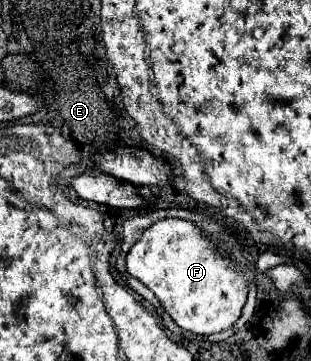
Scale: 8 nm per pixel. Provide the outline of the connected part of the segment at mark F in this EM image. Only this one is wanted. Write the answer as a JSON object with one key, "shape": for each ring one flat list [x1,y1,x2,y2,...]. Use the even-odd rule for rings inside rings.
{"shape":[[161,219,153,223,149,229,141,233,139,241,129,249,125,261,127,261,127,273,139,279,145,287,149,287,157,295,163,309,173,317,173,321,181,329,197,333,197,335,211,335,211,333,219,333,223,329,233,327,233,323,239,319,241,309,247,301,245,277,235,269,235,265,227,257,215,251,209,239,191,221]]}

